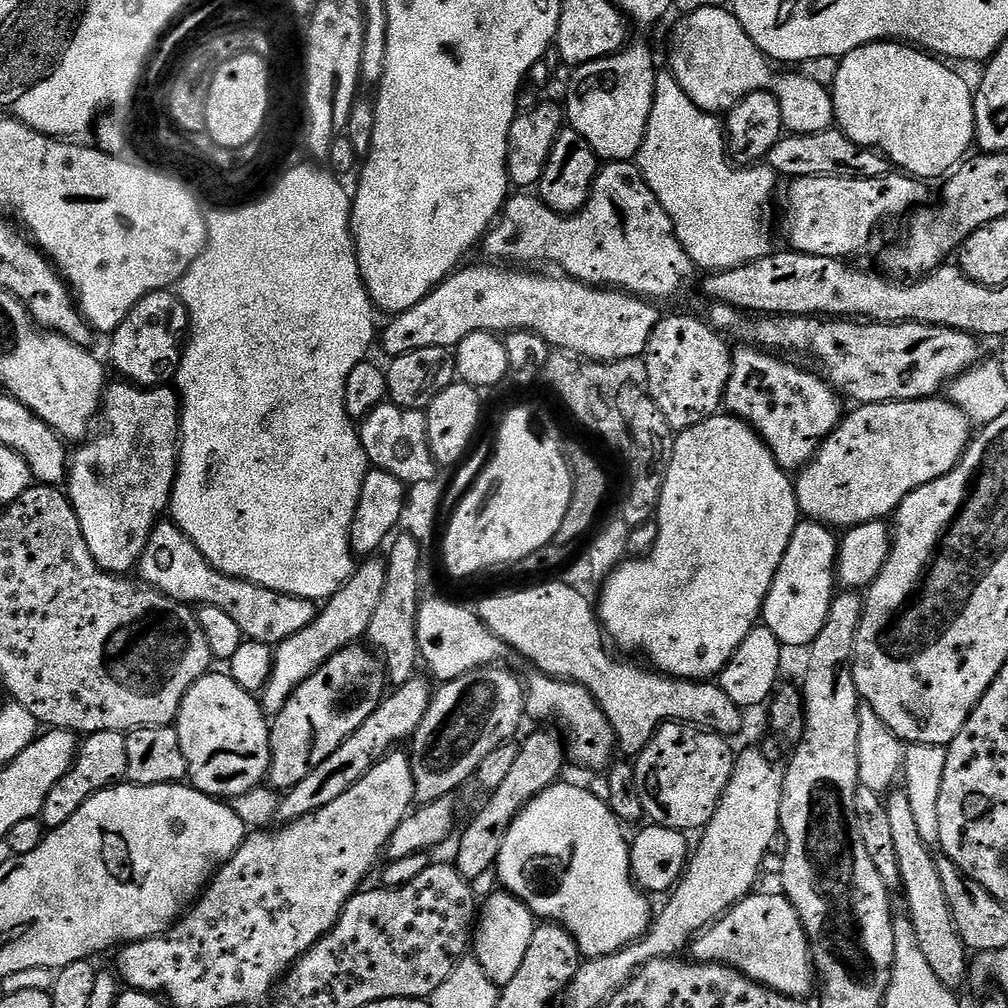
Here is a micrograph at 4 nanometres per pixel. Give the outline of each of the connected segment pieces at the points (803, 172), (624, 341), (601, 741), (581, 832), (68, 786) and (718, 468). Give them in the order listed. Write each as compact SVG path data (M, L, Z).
M833 126L818 134L781 135L780 141L774 145L766 157L767 167L776 171L777 177L810 178L811 176L829 176L830 178L882 178L890 171L890 161L887 156L874 148L858 146L839 128Z
M499 263L476 264L473 268L461 267L452 273L447 280L432 289L431 294L422 298L418 306L410 306L410 310L395 313L388 325L383 325L378 336L379 347L384 347L388 358L406 354L410 350L426 350L427 348L456 349L462 338L470 338L470 334L494 332L533 332L538 334L553 349L571 352L586 360L594 360L598 364L611 364L614 360L635 360L643 357L646 346L650 342L650 334L662 319L655 303L642 296L630 292L622 292L607 286L584 284L563 274L556 276L539 276L539 271L522 270L519 267L499 268Z
M545 674L535 675L526 680L524 707L527 715L536 720L556 720L555 727L566 741L566 756L571 763L573 760L584 768L607 769L618 752L616 735L595 698L580 684L555 680Z
M557 782L550 785L542 794L533 798L527 806L523 808L514 818L514 822L508 828L508 833L500 841L498 858L494 869L499 887L512 896L516 896L532 912L532 915L544 922L561 924L571 936L578 942L578 950L581 957L593 960L599 956L609 956L622 948L627 948L629 944L635 944L645 932L648 931L654 920L654 908L648 905L649 897L638 887L635 880L632 879L632 849L630 847L629 837L624 837L626 831L625 825L614 815L612 809L608 807L603 799L600 800L592 792L587 792L584 788L579 788L576 784L564 784Z
M90 732L83 737L71 770L64 775L62 782L58 782L58 786L54 786L54 790L50 790L42 806L39 819L45 829L66 826L66 822L70 822L70 818L74 818L74 814L78 814L78 810L82 810L82 806L94 794L105 792L106 789L121 783L127 777L127 741L127 735L122 732Z
M717 414L706 422L698 422L698 426L683 429L673 439L666 463L668 469L663 469L662 472L664 485L660 491L660 507L656 509L654 517L658 526L658 542L654 544L654 550L648 556L625 559L607 575L602 584L604 593L600 596L600 604L598 600L598 615L609 641L617 649L641 652L649 660L647 663L665 676L675 676L678 680L708 680L719 677L726 662L730 662L734 650L742 646L742 638L746 638L746 634L750 634L750 630L757 627L764 611L764 599L774 582L774 574L790 546L790 538L802 513L800 503L796 501L793 477L778 466L774 454L760 439L760 435L745 420L739 420L737 416Z

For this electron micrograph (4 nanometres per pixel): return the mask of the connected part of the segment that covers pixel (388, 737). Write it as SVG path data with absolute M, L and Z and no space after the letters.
M413 678L392 690L396 692L389 691L376 708L376 712L370 714L370 718L366 718L366 722L362 722L355 734L346 738L346 742L338 746L338 750L334 750L334 754L330 754L326 762L322 762L322 766L318 766L309 776L302 778L298 786L283 793L278 813L281 821L297 820L306 814L317 812L322 806L330 806L334 798L346 794L350 786L357 784L379 760L393 751L399 745L396 744L399 740L411 741L430 703L429 681L420 679Z

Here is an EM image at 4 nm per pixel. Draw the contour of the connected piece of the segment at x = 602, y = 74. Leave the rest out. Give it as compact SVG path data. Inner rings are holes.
M629 43L623 50L615 52L613 56L607 56L601 60L595 60L589 64L584 64L581 68L575 69L572 73L572 84L569 86L569 94L566 101L566 120L567 123L578 134L582 134L582 138L586 138L586 142L590 142L590 146L596 151L596 155L604 162L615 162L618 160L635 161L640 155L640 147L646 138L646 130L650 122L650 110L654 106L654 94L656 93L656 78L658 75L658 67L656 68L656 60L652 57L652 52L644 44Z

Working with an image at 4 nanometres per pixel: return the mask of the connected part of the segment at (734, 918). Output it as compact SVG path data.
M764 892L747 896L738 901L727 914L716 923L704 929L690 945L691 959L706 964L729 964L743 976L749 976L754 982L766 986L775 992L797 998L811 997L814 992L814 965L812 962L812 946L798 916L798 910L788 901L787 896L777 894L771 896Z

